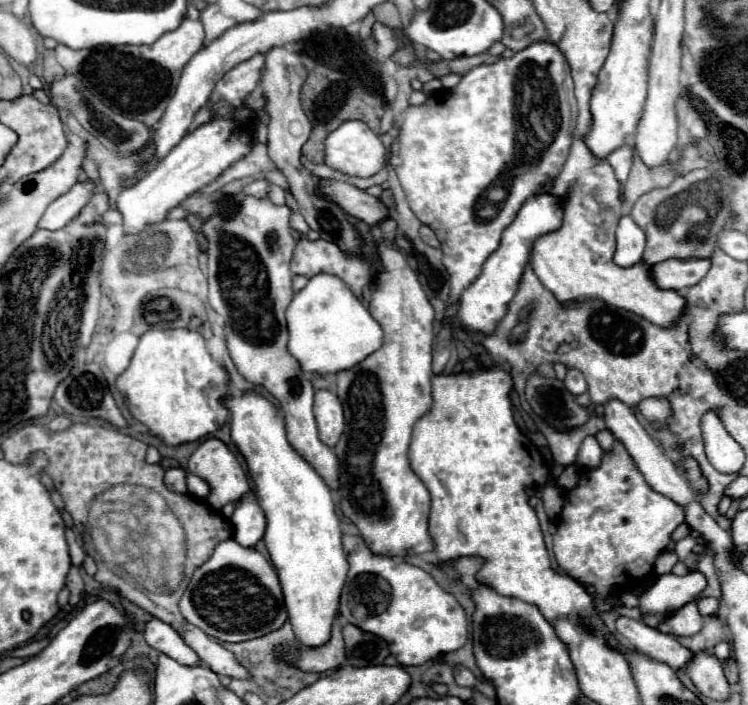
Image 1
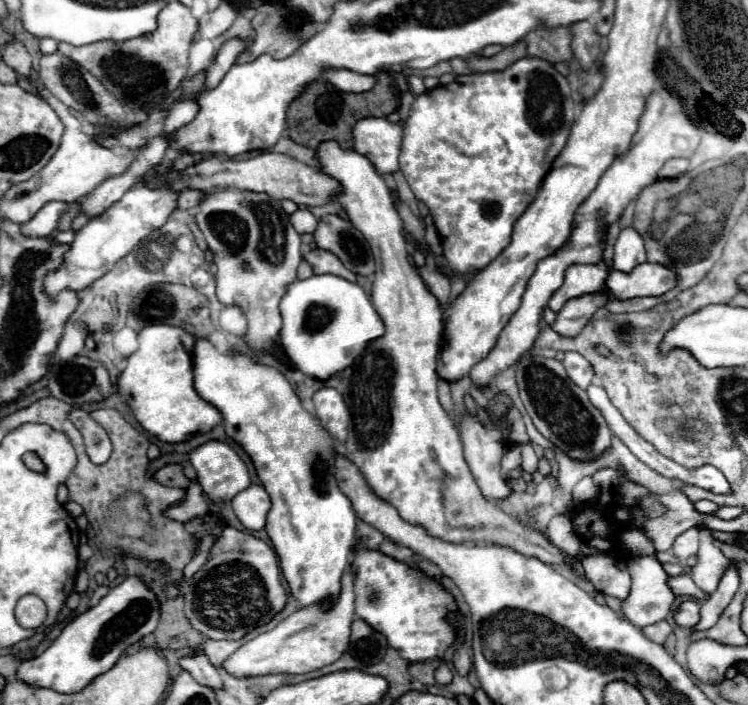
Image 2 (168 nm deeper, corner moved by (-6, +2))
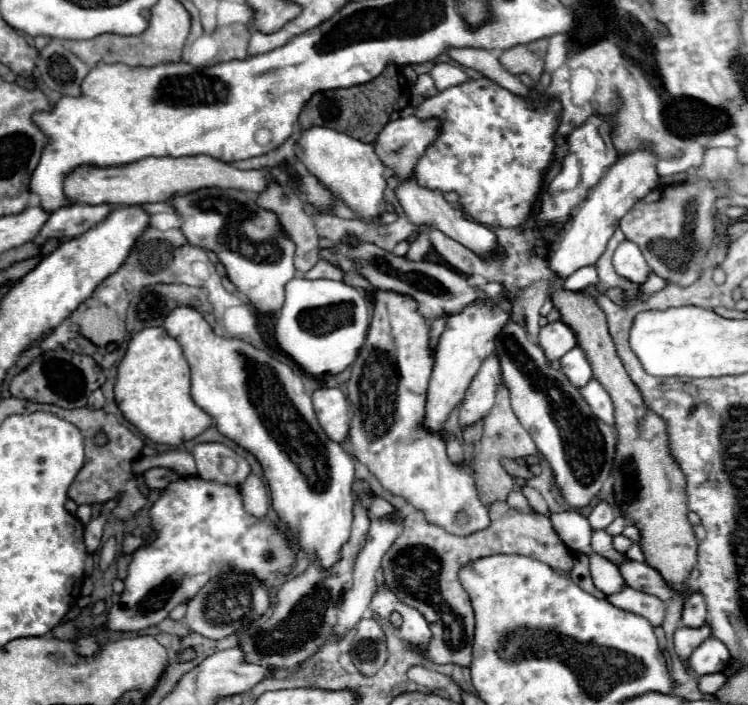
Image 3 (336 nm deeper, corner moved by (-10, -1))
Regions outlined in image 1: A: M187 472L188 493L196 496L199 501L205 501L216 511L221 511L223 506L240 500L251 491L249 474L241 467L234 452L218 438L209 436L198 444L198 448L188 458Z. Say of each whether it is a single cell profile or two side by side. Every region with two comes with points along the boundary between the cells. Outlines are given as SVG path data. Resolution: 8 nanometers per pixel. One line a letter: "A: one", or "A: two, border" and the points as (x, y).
A: two, border (188, 473), (191, 472), (194, 475), (198, 475), (208, 483), (210, 492), (206, 500)

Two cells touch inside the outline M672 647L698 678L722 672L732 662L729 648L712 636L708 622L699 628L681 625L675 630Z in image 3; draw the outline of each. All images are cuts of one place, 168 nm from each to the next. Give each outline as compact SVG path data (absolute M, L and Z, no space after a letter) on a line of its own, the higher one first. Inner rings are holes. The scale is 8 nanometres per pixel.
M708 622L699 628L680 626L675 630L673 650L677 652L680 660L688 662L693 651L703 643L703 641L712 637L711 626Z
M710 637L693 651L688 659L688 667L698 678L722 672L732 662L729 648L715 637Z

